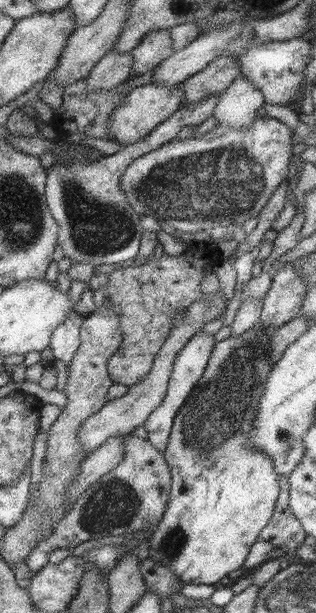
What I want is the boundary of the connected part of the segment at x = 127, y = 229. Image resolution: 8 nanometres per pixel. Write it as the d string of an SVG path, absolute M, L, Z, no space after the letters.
M206 96L198 102L179 107L144 138L124 145L115 154L98 158L93 162L77 159L62 164L55 161L45 171L45 203L56 221L57 243L62 248L64 258L93 266L134 260L138 240L144 230L140 225L141 216L126 202L125 194L120 188L119 180L122 173L134 159L177 138L176 133L182 128L206 120L211 116L218 98L219 96Z

